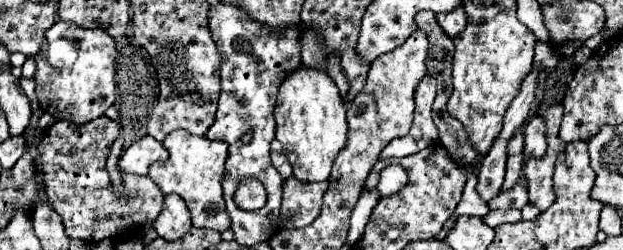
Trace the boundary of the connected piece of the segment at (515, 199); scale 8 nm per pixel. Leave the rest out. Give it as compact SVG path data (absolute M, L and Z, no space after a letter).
M521 179L519 185L515 185L515 189L511 189L511 193L501 193L497 197L493 197L487 207L489 209L521 209L523 205L527 205L527 181Z

